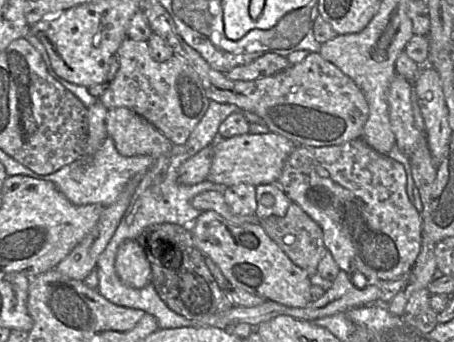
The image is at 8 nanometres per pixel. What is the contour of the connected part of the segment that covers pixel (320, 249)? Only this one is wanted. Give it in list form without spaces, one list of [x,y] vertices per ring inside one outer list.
[[[291,203],[283,217],[271,216],[262,220],[261,227],[292,263],[303,269],[308,276],[317,273],[320,260],[328,252],[324,245],[323,232],[320,226],[297,204]]]

